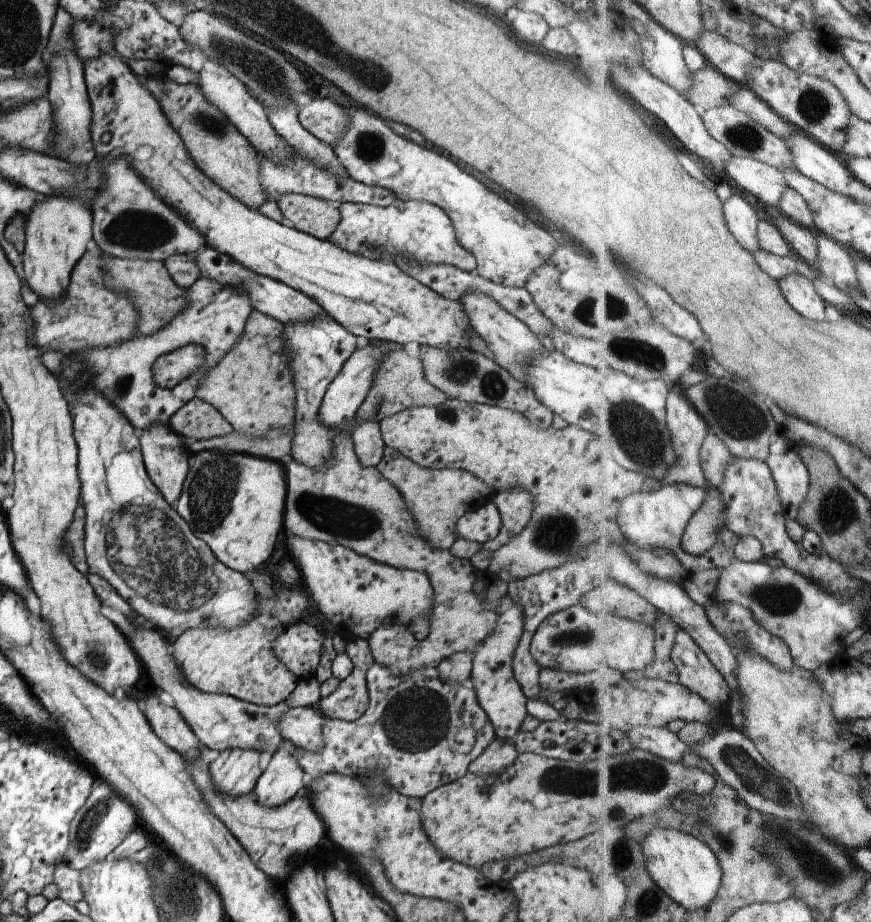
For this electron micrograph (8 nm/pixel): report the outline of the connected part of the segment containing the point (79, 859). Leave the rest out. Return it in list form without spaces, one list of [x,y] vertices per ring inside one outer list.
[[[97,781],[84,806],[77,810],[69,828],[69,845],[65,852],[66,864],[77,871],[88,870],[89,864],[106,859],[129,834],[136,829],[138,816],[108,783]]]

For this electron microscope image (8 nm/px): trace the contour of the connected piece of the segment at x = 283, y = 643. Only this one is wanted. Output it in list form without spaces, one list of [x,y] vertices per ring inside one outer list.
[[[296,623],[278,635],[273,651],[297,680],[308,680],[316,674],[325,636],[314,624]]]

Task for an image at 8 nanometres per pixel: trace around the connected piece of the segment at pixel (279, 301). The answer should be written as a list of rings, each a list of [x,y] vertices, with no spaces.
[[[205,246],[195,254],[195,261],[202,277],[217,280],[223,285],[238,287],[243,293],[249,296],[254,309],[279,320],[284,325],[304,323],[320,315],[328,316],[324,308],[312,297],[306,296],[303,292],[291,286],[286,286],[280,281],[257,275],[255,272],[238,264],[231,256],[219,253],[215,248]]]

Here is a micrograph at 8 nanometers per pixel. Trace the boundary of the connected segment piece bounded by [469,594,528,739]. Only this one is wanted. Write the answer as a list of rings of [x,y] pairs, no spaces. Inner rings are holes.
[[[507,594],[501,598],[497,608],[496,628],[482,642],[473,655],[471,685],[476,693],[478,704],[486,712],[493,724],[495,736],[499,739],[512,739],[520,732],[522,722],[528,715],[527,696],[515,679],[512,663],[513,654],[523,631],[523,608],[510,599]]]

